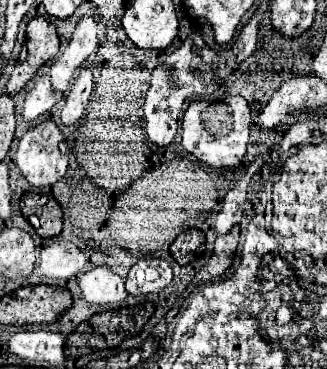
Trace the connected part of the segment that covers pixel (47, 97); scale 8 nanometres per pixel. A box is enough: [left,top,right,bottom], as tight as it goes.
[22,66,62,119]

